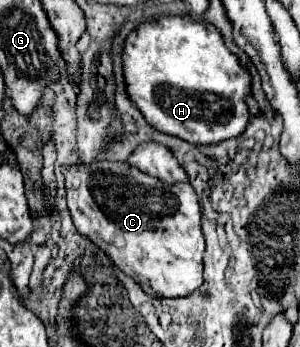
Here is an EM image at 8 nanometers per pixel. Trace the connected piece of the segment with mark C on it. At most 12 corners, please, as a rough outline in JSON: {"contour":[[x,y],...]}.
{"contour":[[170,149],[62,167],[72,221],[146,295],[204,269]]}

